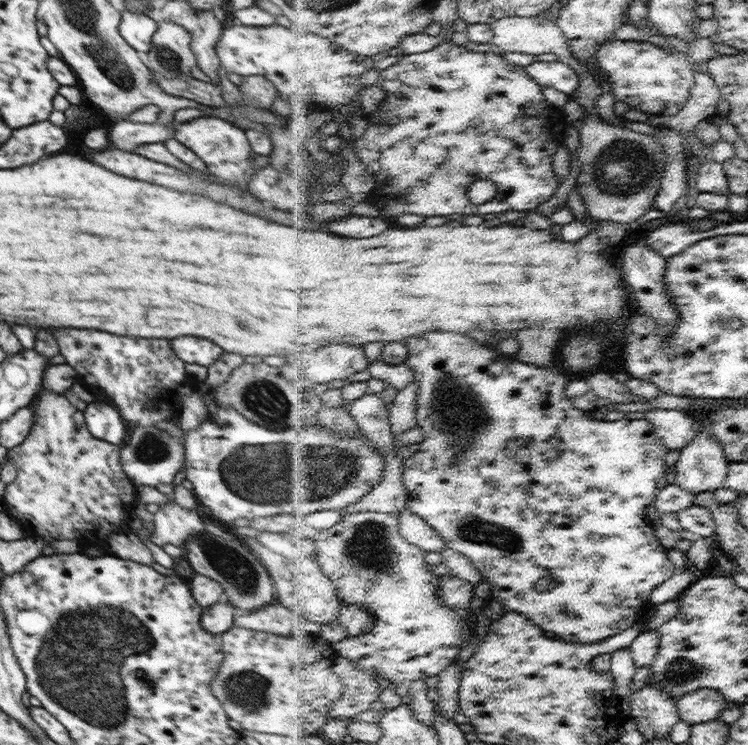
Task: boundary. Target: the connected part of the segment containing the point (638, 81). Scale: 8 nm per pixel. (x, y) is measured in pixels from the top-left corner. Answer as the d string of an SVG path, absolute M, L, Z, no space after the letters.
M709 37L701 38L690 42L688 52L668 52L652 42L614 38L600 47L600 65L610 74L616 100L642 112L676 116L692 98L697 82L696 66L722 55L714 44Z

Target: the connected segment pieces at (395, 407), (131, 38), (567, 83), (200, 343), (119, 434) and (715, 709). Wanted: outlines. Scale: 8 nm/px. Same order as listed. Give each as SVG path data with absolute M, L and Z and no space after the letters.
M418 380L402 390L397 395L391 406L391 423L394 436L400 436L402 433L412 430L419 426L418 422L418 389L420 384Z
M121 11L118 26L122 38L137 52L148 52L152 48L152 37L157 29L157 22L148 15Z
M560 59L554 62L535 61L526 69L542 86L554 86L571 96L576 94L582 84L576 67Z
M196 336L176 338L176 340L172 340L172 348L176 350L178 358L185 363L200 364L200 366L210 366L224 354L224 350L220 346L212 344L206 338L196 338Z
M94 400L92 403L87 403L83 415L86 427L92 436L106 443L122 446L122 440L126 436L126 426L119 411L112 404Z
M702 689L686 694L678 706L683 719L695 726L720 718L728 706L728 698L718 690Z

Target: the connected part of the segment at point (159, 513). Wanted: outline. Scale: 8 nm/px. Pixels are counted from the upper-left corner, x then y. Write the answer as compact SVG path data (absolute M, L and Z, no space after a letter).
M173 500L166 504L158 505L153 509L154 532L150 540L156 544L156 546L161 547L163 544L170 543L184 549L184 543L186 543L192 535L206 530L204 520L202 520L202 513L182 508Z

